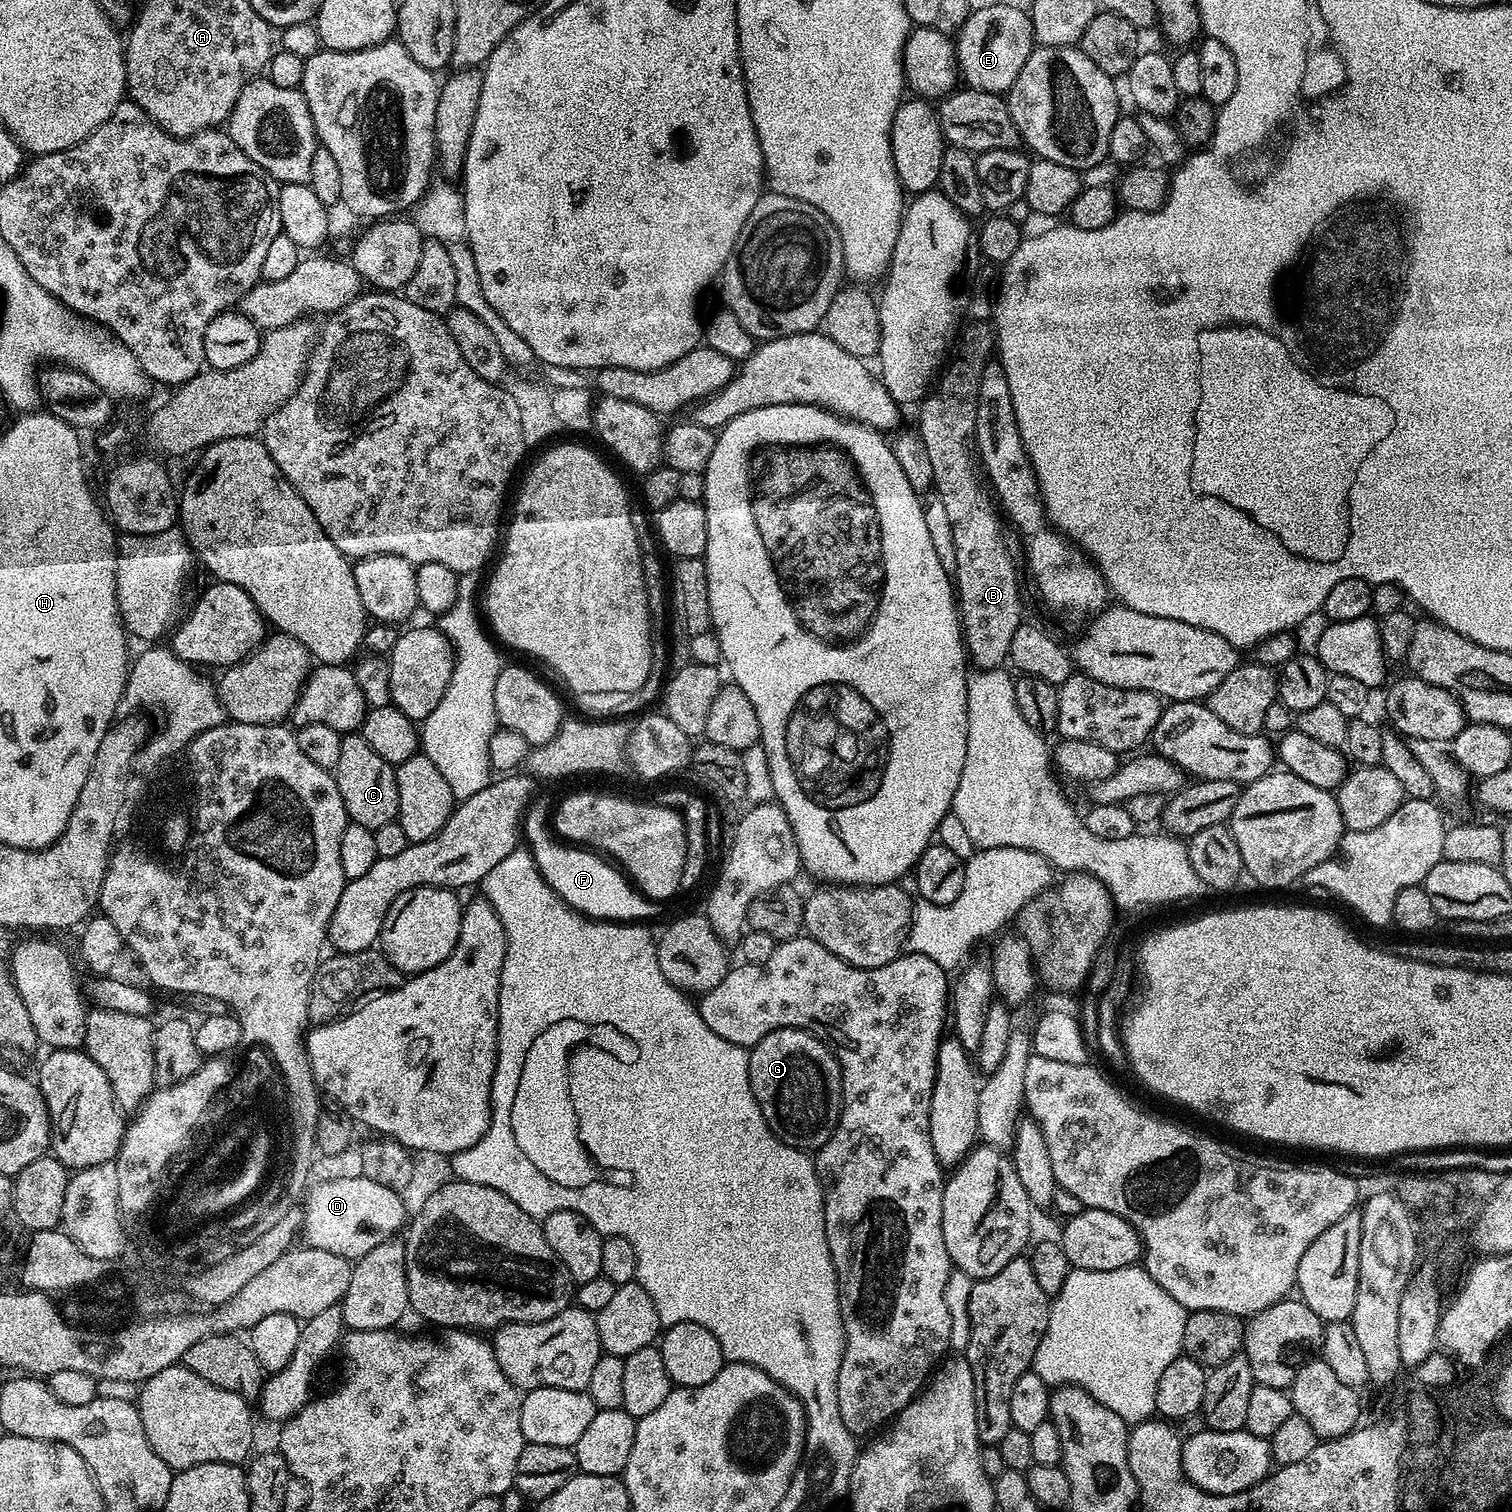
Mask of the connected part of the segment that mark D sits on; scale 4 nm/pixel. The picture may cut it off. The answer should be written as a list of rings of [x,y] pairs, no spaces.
[[[360,1176],[358,1178],[338,1178],[334,1181],[322,1181],[315,1187],[310,1187],[306,1192],[306,1199],[303,1201],[302,1207],[304,1206],[304,1240],[303,1243],[309,1248],[321,1248],[322,1250],[330,1250],[330,1254],[338,1254],[344,1256],[350,1261],[357,1261],[361,1256],[365,1256],[370,1250],[374,1250],[374,1246],[379,1244],[387,1244],[393,1239],[392,1236],[396,1231],[403,1229],[406,1224],[406,1216],[404,1220],[404,1200],[399,1191],[395,1188],[387,1188],[382,1186],[378,1182],[374,1182],[370,1178]]]

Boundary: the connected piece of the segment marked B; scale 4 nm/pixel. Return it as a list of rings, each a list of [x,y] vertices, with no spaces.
[[[972,322],[969,325],[968,329],[965,327],[959,333],[956,357],[954,352],[952,365],[951,360],[947,365],[948,373],[946,368],[935,387],[919,401],[918,433],[930,456],[935,495],[946,508],[954,536],[957,563],[954,595],[967,655],[973,665],[998,668],[1008,660],[1010,638],[1014,638],[1014,630],[1018,630],[1022,623],[1020,588],[1016,582],[1012,558],[1000,537],[1000,524],[996,521],[998,514],[993,501],[978,472],[976,477],[972,469],[974,452],[969,444],[976,435],[978,386],[985,364],[993,359],[997,347],[996,333],[993,325],[988,322]]]

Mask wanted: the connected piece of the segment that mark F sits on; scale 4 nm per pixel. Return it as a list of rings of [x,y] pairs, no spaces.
[[[536,798],[529,803],[522,820],[522,832],[526,840],[528,836],[527,847],[536,859],[544,881],[576,911],[594,920],[609,922],[648,922],[655,914],[657,905],[633,887],[627,875],[615,863],[595,851],[569,846],[553,835],[550,831],[550,804],[548,808],[546,801]]]

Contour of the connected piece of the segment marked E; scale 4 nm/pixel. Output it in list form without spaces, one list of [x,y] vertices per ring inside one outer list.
[[[988,4],[985,8],[973,7],[966,22],[955,33],[956,67],[963,83],[983,92],[1007,93],[1018,78],[1018,70],[1026,66],[1034,47],[1032,17],[1027,11],[1012,4]]]

